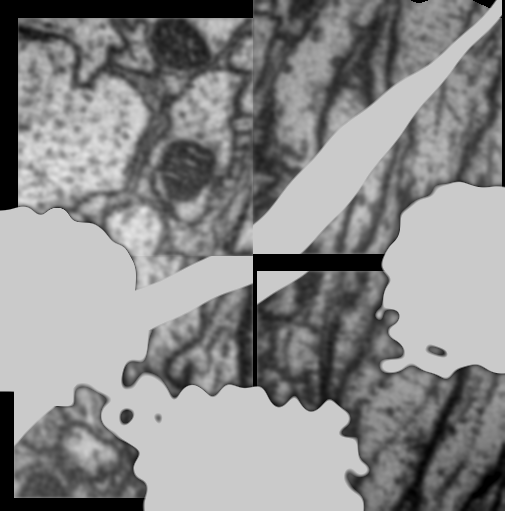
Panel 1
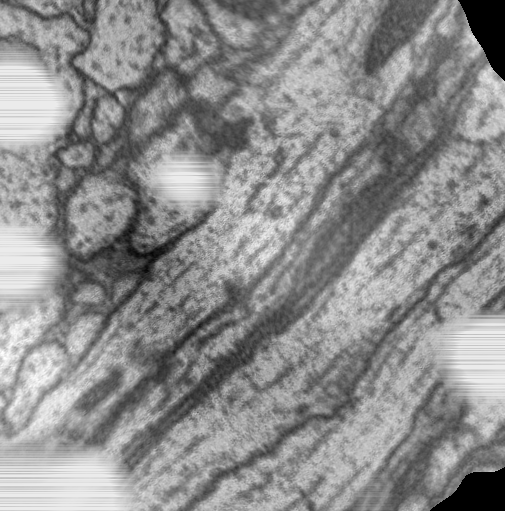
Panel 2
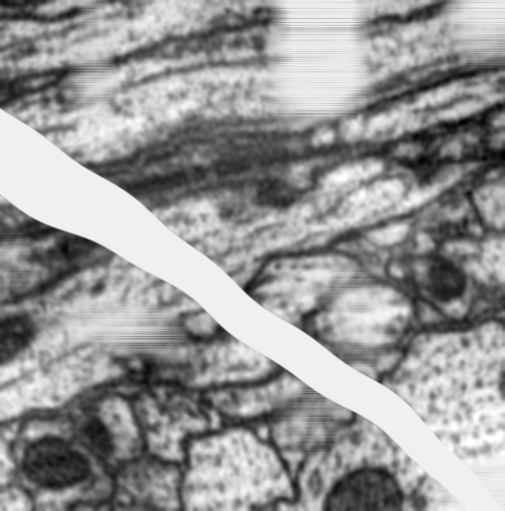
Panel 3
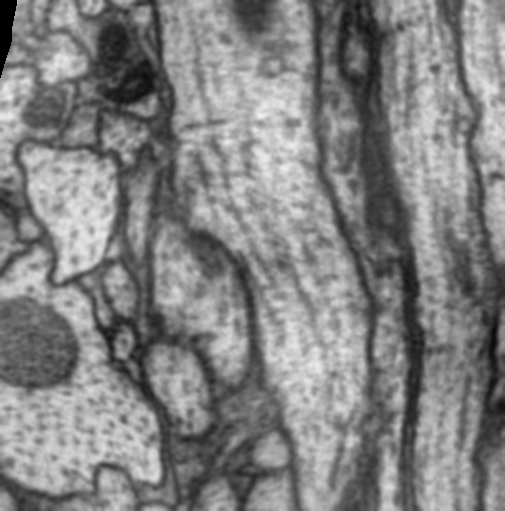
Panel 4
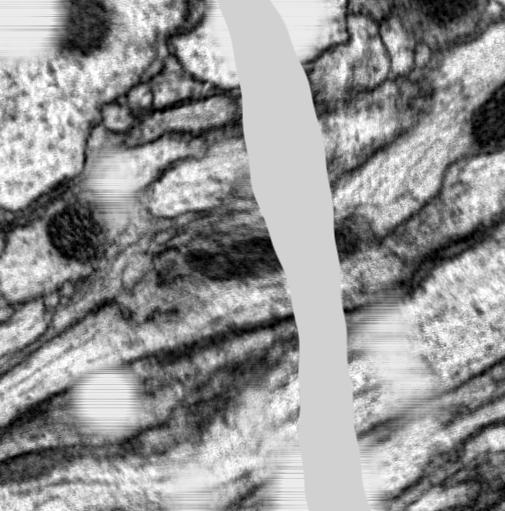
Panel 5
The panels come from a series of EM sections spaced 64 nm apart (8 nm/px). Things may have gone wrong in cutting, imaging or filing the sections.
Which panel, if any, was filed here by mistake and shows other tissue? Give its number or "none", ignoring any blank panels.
none

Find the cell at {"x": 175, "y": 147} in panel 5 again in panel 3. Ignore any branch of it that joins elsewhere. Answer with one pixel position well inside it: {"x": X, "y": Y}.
{"x": 369, "y": 315}

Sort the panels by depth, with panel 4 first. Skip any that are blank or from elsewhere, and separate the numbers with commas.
4, 2, 3, 1, 5

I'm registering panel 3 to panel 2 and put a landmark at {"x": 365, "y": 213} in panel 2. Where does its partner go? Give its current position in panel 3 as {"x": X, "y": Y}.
{"x": 150, "y": 153}

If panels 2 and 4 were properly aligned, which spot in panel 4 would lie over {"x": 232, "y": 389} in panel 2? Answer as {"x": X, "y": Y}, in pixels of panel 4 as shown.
{"x": 430, "y": 374}

